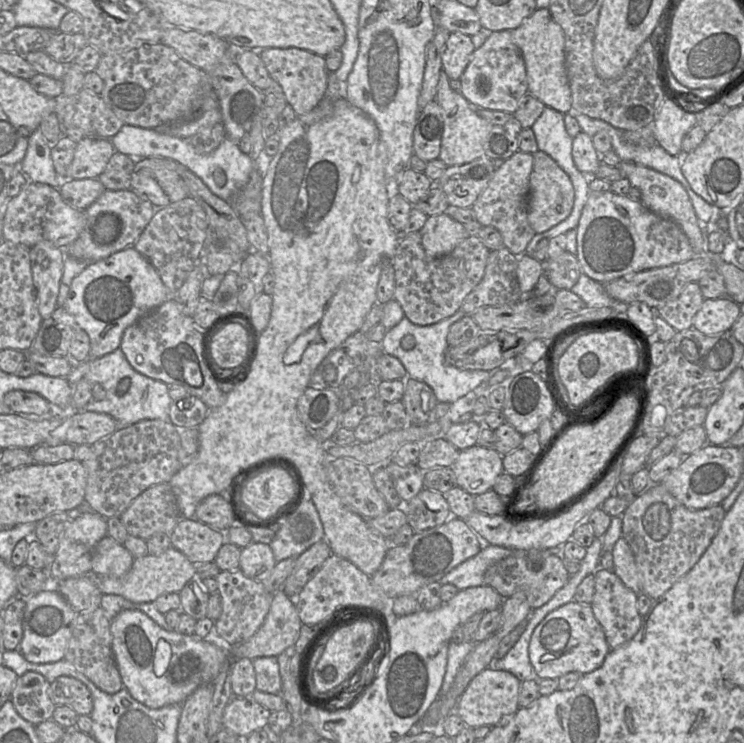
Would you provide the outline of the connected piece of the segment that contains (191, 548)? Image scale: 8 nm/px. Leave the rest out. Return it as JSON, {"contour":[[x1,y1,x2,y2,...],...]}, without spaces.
{"contour":[[181,518,173,529,171,547,193,564,213,562,224,544,221,531,196,520]]}

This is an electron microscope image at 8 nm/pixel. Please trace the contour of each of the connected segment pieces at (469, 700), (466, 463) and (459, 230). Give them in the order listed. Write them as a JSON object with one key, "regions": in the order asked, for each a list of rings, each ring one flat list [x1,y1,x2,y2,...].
{"regions":[[[486,668,469,682,452,713,457,713,466,723,466,727,495,727,512,717,519,709,520,685,521,681,512,673]],[[478,445,459,452,451,466,456,486,473,496,492,490,503,471,503,456,495,449]],[[446,213,428,217,419,233,429,259,437,259,450,253,468,237,464,226]]]}

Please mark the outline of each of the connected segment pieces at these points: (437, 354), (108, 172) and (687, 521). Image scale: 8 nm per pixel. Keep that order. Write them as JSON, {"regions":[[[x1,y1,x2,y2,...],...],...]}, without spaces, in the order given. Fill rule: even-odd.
{"regions":[[[458,310,451,317,427,326,413,324,404,316,396,326,388,330,381,342,383,352,400,360,407,371,408,378,430,386,438,402,453,404,491,377,491,373,488,371,462,370,447,364,445,361,445,353,449,348,447,335,450,327,464,316,465,313],[407,335,412,335,415,339,415,346,409,351,404,350,401,346,402,339]],[[120,152,112,155,104,171,97,177,106,190,129,190,136,159]],[[662,484,651,485,631,501,622,517,622,537,629,544,641,578,642,592,657,600,700,559,717,534,726,512,720,504,705,509,689,509]]]}

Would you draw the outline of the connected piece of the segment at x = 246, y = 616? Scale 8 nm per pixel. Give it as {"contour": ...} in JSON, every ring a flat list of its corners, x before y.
{"contour":[[239,569,221,571,215,579,218,586,217,592,221,597,222,612,215,621,211,633,204,640,218,646,233,648,257,632,270,609,273,595,266,591,262,582,246,577]]}

